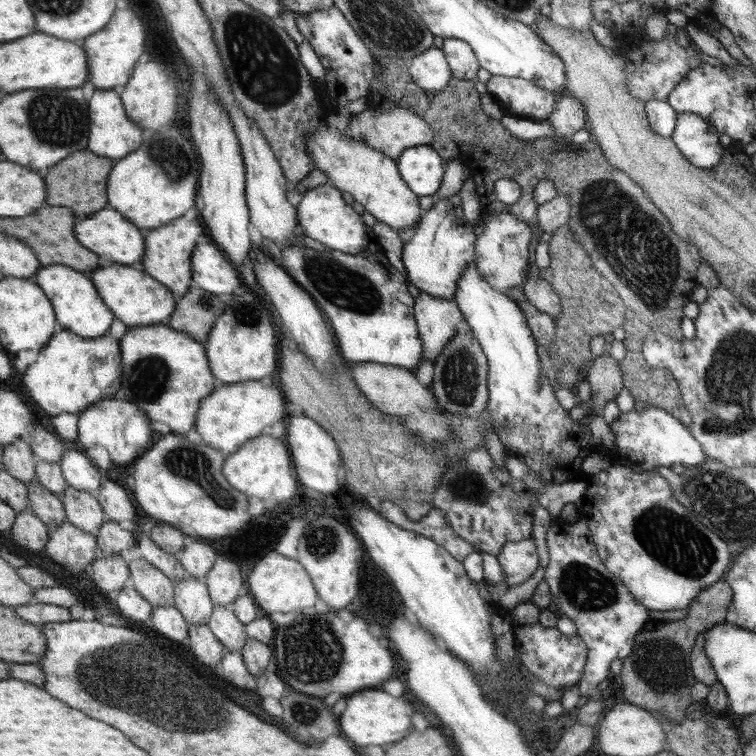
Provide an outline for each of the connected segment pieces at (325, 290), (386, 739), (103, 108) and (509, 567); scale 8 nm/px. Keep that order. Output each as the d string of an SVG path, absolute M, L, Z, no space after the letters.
M290 245L282 248L282 256L284 261L280 260L279 263L283 269L288 271L304 290L309 291L323 309L327 321L335 331L339 353L345 360L370 361L406 370L418 369L422 365L423 339L415 321L414 296L406 290L408 284L403 273L383 259L377 248L360 254L348 254L334 249L320 252L304 245Z
M362 690L360 694L348 696L346 702L344 712L337 717L339 729L344 736L348 736L350 742L354 742L358 746L368 746L368 744L374 746L392 745L395 742L402 741L408 735L404 734L404 732L411 732L408 728L413 728L413 726L410 726L410 716L414 714L414 708L410 706L410 702L400 698L400 695L394 698L394 696L390 696L390 692L386 694L382 690Z
M96 90L90 98L91 130L87 150L100 157L120 160L128 157L130 152L134 152L142 144L143 128L139 124L132 122L130 116L126 114L123 100L114 90Z
M533 537L507 542L497 557L500 567L504 568L508 587L526 582L540 566Z

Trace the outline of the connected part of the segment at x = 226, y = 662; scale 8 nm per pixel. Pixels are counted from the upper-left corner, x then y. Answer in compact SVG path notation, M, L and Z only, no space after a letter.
M225 650L223 652L222 660L216 666L216 672L220 678L234 684L236 688L244 688L244 690L257 688L256 677L248 672L241 652L237 650Z

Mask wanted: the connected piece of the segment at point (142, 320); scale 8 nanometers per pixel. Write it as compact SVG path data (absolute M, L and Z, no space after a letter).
M105 263L89 272L89 275L112 314L115 314L118 320L122 320L128 328L158 325L175 312L176 295L138 265Z

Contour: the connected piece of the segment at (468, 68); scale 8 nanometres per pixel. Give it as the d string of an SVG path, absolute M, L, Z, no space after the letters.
M458 38L444 39L442 50L450 64L453 76L462 80L473 80L480 70L479 59L472 47Z

